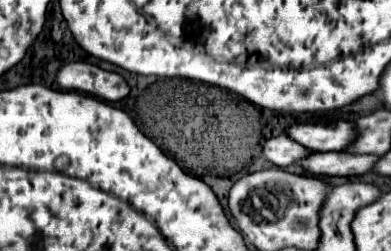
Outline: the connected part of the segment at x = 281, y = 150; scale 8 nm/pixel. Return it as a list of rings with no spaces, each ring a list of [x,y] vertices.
[[[288,134],[270,138],[264,144],[264,158],[270,160],[272,164],[280,166],[280,168],[286,168],[298,160],[308,158],[308,156],[312,156],[312,150],[304,148],[302,144],[292,140]]]

